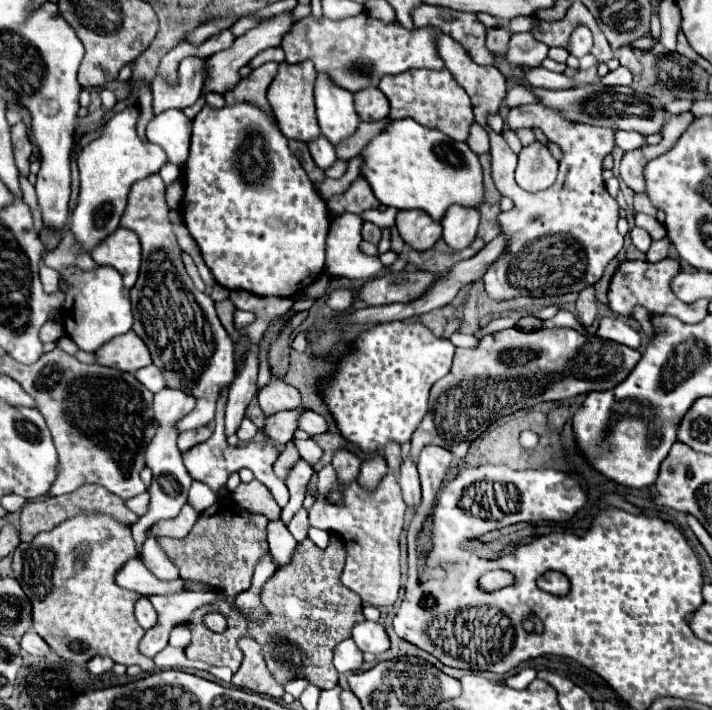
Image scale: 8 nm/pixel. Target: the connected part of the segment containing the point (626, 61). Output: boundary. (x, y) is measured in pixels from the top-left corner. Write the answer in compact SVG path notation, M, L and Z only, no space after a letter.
M622 47L622 51L620 51L620 63L624 67L628 67L632 73L640 73L642 71L640 61L636 59L636 55L634 55L634 51L630 47Z

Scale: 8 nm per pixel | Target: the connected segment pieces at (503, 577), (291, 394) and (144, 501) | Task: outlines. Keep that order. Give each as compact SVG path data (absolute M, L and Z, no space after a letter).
M488 571L482 579L480 579L480 587L484 591L496 591L502 589L506 585L512 583L512 575L506 571Z
M272 377L272 381L258 389L258 403L266 415L274 415L284 409L298 409L300 407L300 393L286 381Z
M142 493L142 495L136 495L136 497L130 497L128 501L124 501L124 505L134 511L136 515L142 515L146 513L146 505L148 505L148 493Z

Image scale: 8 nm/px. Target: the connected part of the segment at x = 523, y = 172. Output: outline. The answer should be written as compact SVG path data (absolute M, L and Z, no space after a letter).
M534 141L522 147L516 167L516 183L524 191L544 191L558 177L558 161L552 157L546 143Z

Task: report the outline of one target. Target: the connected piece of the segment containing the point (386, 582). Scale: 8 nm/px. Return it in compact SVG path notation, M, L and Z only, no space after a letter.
M330 465L318 473L318 483L320 497L308 511L310 525L330 533L338 533L338 537L346 543L348 559L340 577L342 583L348 589L356 591L360 599L368 605L394 605L400 591L400 533L404 527L406 513L396 475L388 473L378 485L378 489L372 493L364 491L358 481L350 483L344 489L344 501L340 507L324 499L330 489L336 489L336 475Z

